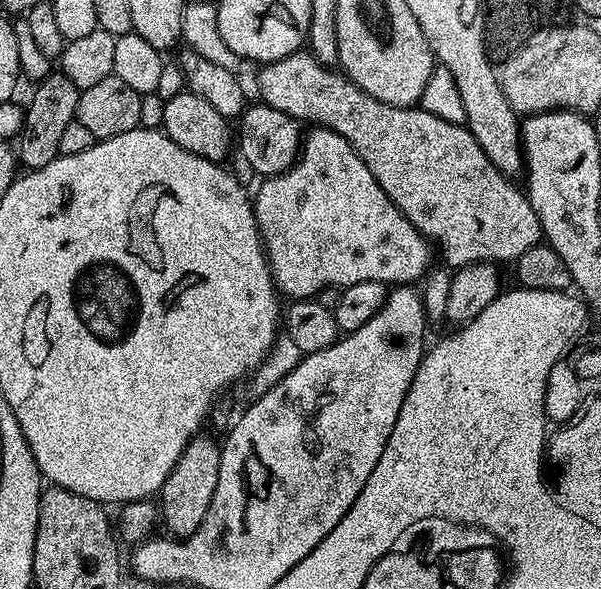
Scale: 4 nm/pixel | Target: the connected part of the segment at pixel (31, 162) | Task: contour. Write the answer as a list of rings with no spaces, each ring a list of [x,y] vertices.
[[[51,72],[46,78],[39,81],[33,88],[34,95],[30,98],[30,103],[24,106],[24,121],[20,141],[16,146],[16,158],[19,163],[23,162],[26,170],[35,170],[44,168],[44,164],[52,164],[52,160],[60,157],[60,140],[64,132],[68,129],[68,124],[72,124],[78,117],[78,95],[80,93],[78,86],[68,80],[68,76],[61,72]]]

